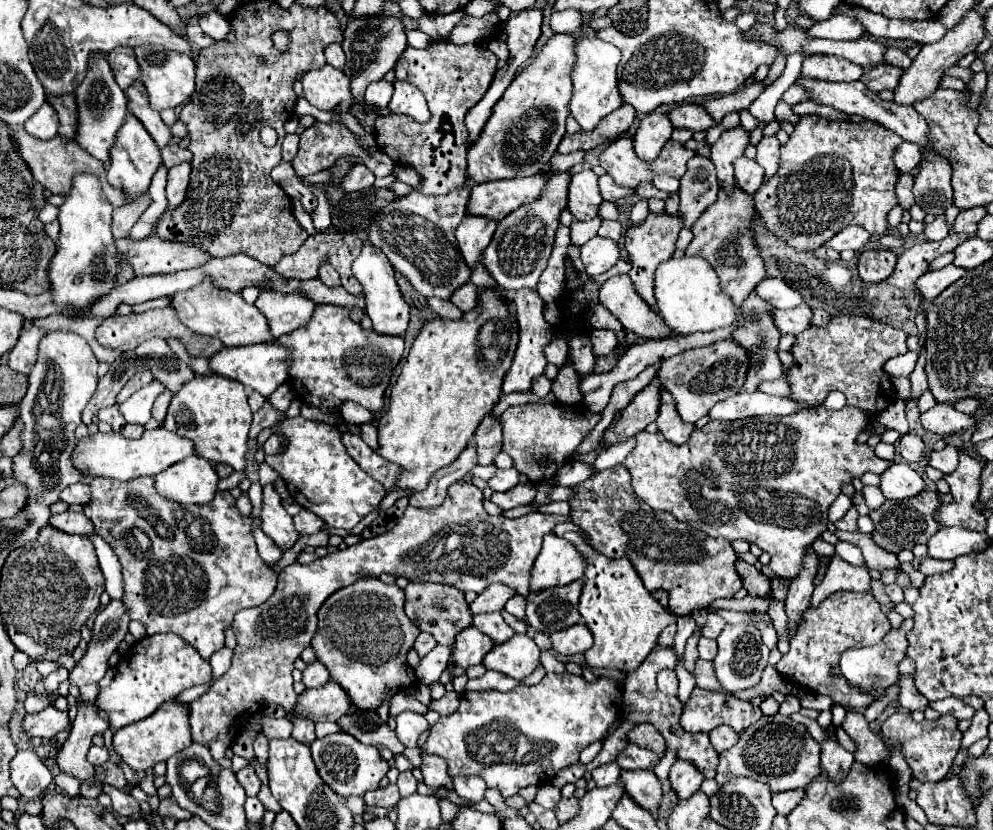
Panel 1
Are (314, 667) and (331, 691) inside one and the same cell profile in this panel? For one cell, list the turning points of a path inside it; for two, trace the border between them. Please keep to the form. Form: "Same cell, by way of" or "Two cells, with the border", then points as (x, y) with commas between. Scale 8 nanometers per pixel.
Two cells, with the border (307, 689), (319, 688), (321, 685), (326, 684), (326, 682), (330, 678)

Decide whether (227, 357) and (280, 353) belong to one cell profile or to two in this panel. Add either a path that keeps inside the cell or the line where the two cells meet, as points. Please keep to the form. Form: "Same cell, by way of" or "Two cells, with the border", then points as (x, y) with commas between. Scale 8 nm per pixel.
Same cell, by way of (260, 359)

